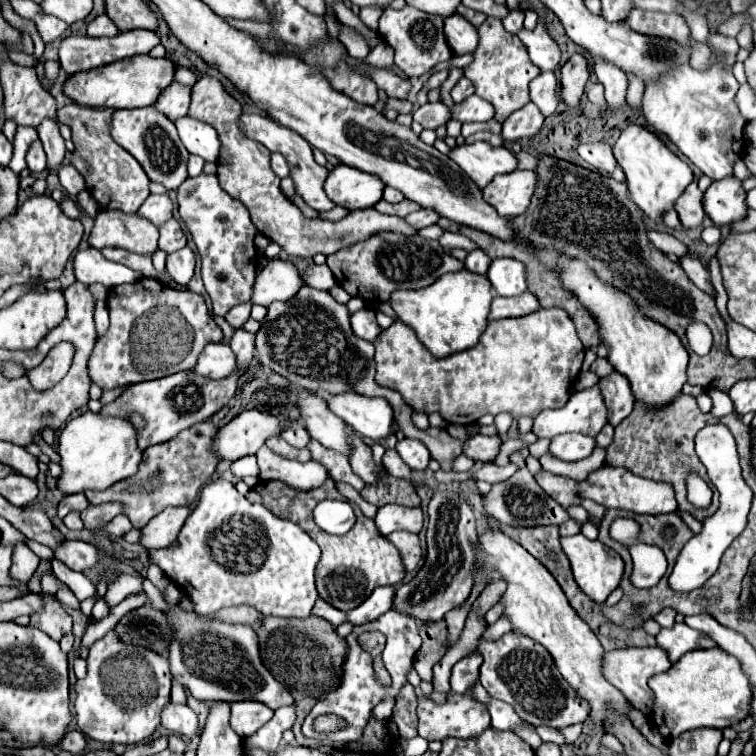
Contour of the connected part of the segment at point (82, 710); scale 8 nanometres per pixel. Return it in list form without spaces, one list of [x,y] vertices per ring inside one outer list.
[[[109,632],[105,638],[97,640],[89,648],[87,656],[87,678],[77,680],[75,684],[75,720],[79,730],[97,742],[103,744],[139,744],[153,736],[153,732],[159,726],[159,714],[161,708],[169,702],[169,690],[171,690],[171,672],[167,658],[137,646],[125,646],[117,640],[115,632]]]

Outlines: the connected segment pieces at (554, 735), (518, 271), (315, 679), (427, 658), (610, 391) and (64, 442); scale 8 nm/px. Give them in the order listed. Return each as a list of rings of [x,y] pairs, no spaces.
[[[533,726],[533,730],[541,736],[543,742],[554,742],[555,744],[559,744],[559,746],[567,744],[567,740],[563,740],[563,734],[559,730],[555,730],[555,728],[549,728],[549,726]]]
[[[495,258],[487,278],[499,296],[519,296],[527,290],[527,268],[513,258]]]
[[[309,616],[305,620],[299,618],[279,618],[277,630],[279,630],[279,644],[275,644],[275,636],[271,636],[275,630],[275,624],[269,626],[265,636],[265,646],[261,646],[261,660],[269,668],[269,672],[287,686],[287,690],[293,694],[297,704],[297,722],[293,724],[293,734],[297,744],[301,746],[315,746],[315,740],[309,740],[301,734],[301,724],[305,716],[311,712],[311,708],[329,694],[335,686],[339,686],[341,680],[341,664],[345,658],[347,644],[343,638],[335,634],[335,628],[317,616]]]
[[[445,622],[421,624],[421,638],[423,638],[423,646],[417,652],[415,670],[421,676],[421,680],[431,682],[433,664],[437,664],[445,656],[445,638],[447,638]]]
[[[613,372],[611,376],[599,380],[599,390],[609,408],[609,424],[619,426],[631,414],[635,404],[635,396],[631,392],[629,380],[623,374]]]
[[[89,410],[63,428],[59,436],[59,448],[61,456],[61,468],[63,474],[57,482],[57,486],[65,494],[85,492],[85,490],[105,490],[111,484],[135,476],[139,470],[139,464],[143,460],[143,450],[137,444],[137,430],[131,422],[123,418],[111,418],[101,414],[91,414]]]

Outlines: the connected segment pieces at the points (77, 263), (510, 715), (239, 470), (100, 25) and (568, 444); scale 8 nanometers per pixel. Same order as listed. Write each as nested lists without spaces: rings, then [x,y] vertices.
[[[95,248],[77,250],[77,254],[73,256],[73,274],[75,274],[75,280],[85,286],[99,282],[105,288],[115,288],[119,284],[135,282],[141,278],[141,274],[137,270],[131,270],[123,264],[115,264],[115,262],[107,260]]]
[[[479,682],[475,684],[473,696],[475,696],[479,702],[485,702],[485,704],[487,704],[489,714],[491,714],[491,726],[495,726],[495,728],[499,728],[499,730],[515,730],[515,728],[529,726],[525,720],[519,720],[519,716],[515,716],[515,710],[511,708],[511,704],[491,698]]]
[[[247,455],[239,458],[239,460],[235,460],[235,462],[231,464],[231,472],[233,472],[237,478],[259,476],[259,466],[257,466],[255,455]]]
[[[107,14],[97,16],[93,22],[89,22],[87,26],[87,36],[115,36],[119,30],[117,26],[109,20]]]
[[[561,434],[555,436],[549,444],[549,454],[565,460],[565,462],[575,462],[581,458],[587,458],[595,448],[595,438],[585,436],[585,434]]]

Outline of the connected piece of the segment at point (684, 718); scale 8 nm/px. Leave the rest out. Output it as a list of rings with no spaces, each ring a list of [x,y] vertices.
[[[721,648],[693,650],[675,662],[667,672],[653,676],[649,688],[655,694],[655,710],[651,722],[669,740],[695,728],[727,728],[751,714],[753,686],[741,670],[739,660]]]

